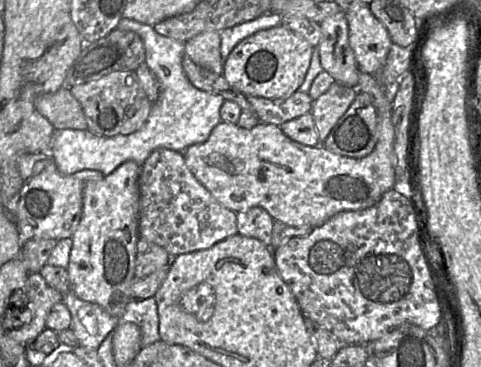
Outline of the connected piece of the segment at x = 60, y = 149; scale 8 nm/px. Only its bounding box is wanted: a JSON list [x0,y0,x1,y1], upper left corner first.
[49,18,226,176]

